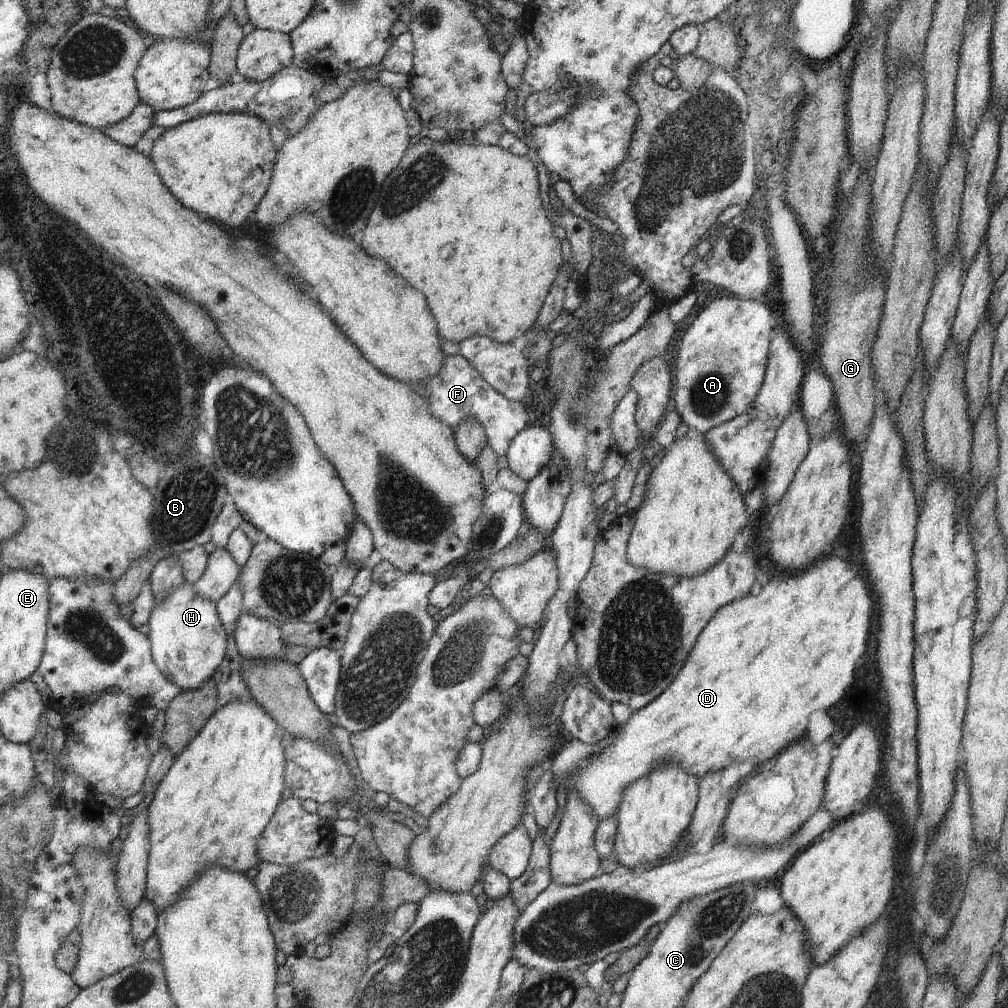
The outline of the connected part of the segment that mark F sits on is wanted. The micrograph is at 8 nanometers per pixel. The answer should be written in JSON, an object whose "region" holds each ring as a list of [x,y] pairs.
{"region":[[[462,355],[445,356],[440,372],[424,386],[430,393],[430,399],[425,400],[432,416],[451,426],[452,430],[467,416],[477,418],[486,433],[487,444],[498,457],[506,456],[512,439],[528,426],[522,402],[511,401],[497,393]]]}

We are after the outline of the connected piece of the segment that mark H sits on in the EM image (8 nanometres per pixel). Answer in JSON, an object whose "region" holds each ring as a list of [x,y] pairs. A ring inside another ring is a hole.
{"region":[[[184,580],[167,599],[154,607],[147,627],[150,627],[151,653],[158,670],[182,691],[195,691],[209,681],[226,656],[227,632],[220,622],[216,603],[198,597],[193,585]]]}

